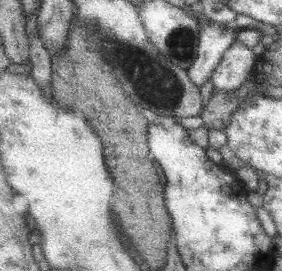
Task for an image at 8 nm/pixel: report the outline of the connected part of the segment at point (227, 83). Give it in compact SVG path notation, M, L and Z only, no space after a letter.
M238 42L223 53L222 59L212 70L210 82L217 91L236 91L248 81L255 66L256 55Z

